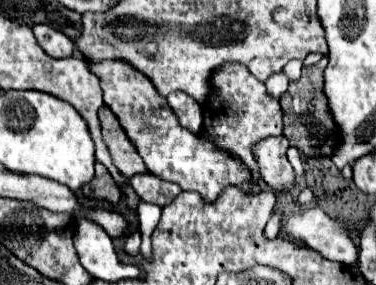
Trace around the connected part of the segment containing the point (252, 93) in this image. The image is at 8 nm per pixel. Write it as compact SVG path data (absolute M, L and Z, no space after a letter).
M223 64L213 74L211 82L215 84L215 98L203 104L205 134L217 148L237 154L253 170L255 180L259 180L259 168L251 156L251 144L283 132L283 112L279 100L273 100L267 94L265 84L259 82L243 64Z

